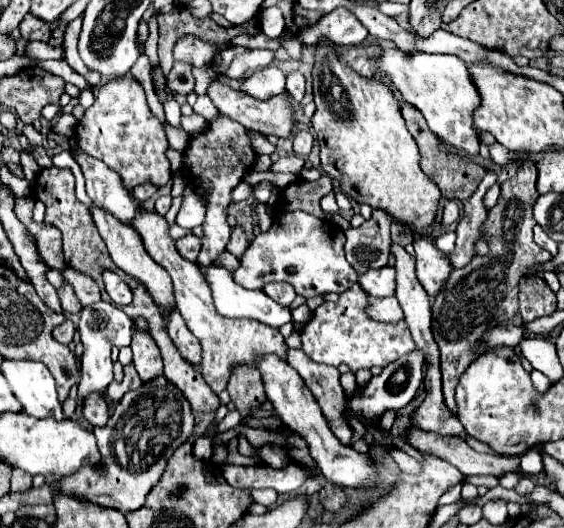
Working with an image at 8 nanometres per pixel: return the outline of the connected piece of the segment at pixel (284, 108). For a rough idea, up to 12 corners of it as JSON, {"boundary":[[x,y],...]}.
{"boundary":[[213,82],[221,114],[263,136],[289,138],[289,94],[257,100]]}

